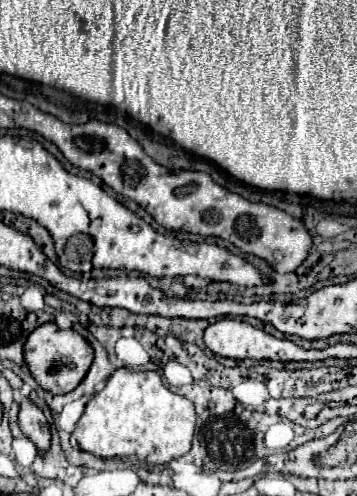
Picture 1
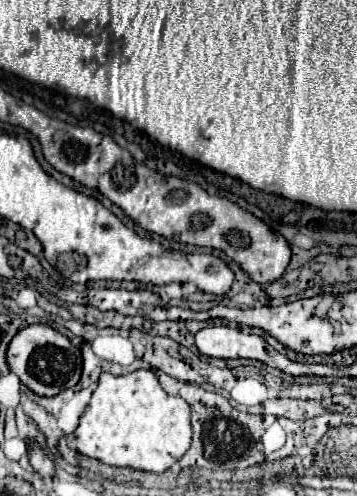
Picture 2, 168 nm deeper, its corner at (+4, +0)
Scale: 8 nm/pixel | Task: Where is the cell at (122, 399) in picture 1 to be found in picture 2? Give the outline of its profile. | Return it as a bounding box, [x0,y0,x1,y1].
[67,368,193,472]

